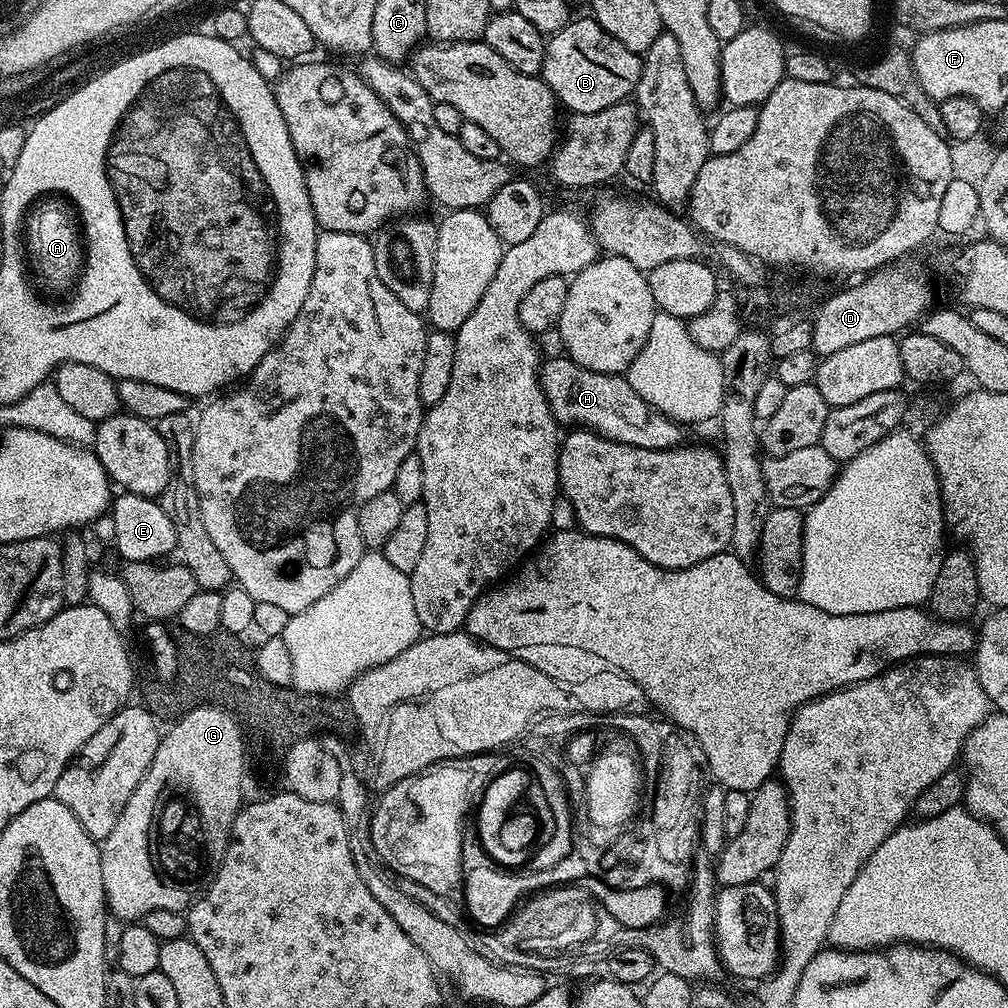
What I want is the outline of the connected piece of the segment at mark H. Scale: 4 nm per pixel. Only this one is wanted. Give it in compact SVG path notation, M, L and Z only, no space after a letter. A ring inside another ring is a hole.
M559 355L553 360L545 359L540 370L540 384L557 424L586 428L597 436L635 448L666 450L685 443L685 425L651 408L646 398L630 386L627 375L586 370L586 366L578 366L578 362L569 360L567 355Z

